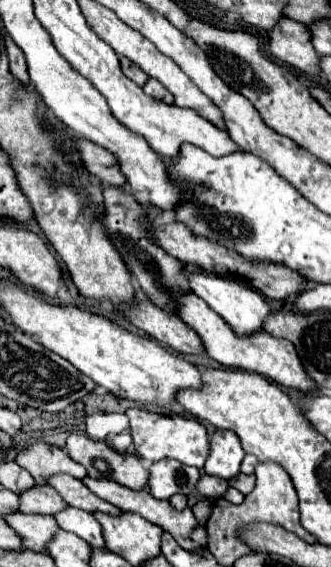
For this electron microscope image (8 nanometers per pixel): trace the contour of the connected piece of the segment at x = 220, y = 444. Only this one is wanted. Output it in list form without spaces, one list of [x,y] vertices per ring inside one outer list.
[[[218,429],[210,437],[210,455],[204,463],[204,471],[208,475],[216,475],[222,479],[232,479],[240,473],[240,463],[244,457],[244,449],[234,435],[234,431]]]

